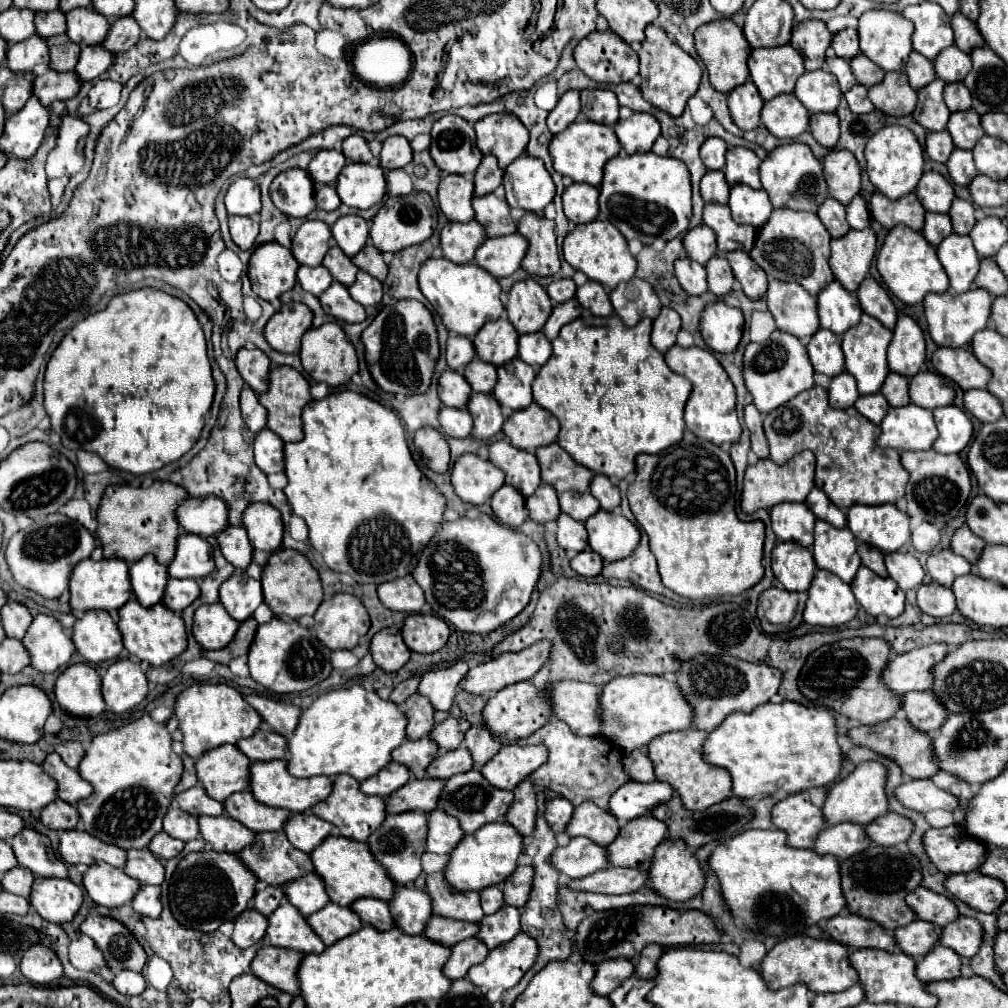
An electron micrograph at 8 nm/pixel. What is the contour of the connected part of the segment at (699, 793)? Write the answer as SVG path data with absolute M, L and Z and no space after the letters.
M693 728L681 730L681 732L667 732L663 736L657 736L651 740L649 758L655 764L655 776L657 780L669 782L673 790L681 794L683 806L689 810L705 810L713 804L723 802L727 796L731 796L731 774L725 768L707 764L703 758L703 742L707 740L707 732L699 732Z

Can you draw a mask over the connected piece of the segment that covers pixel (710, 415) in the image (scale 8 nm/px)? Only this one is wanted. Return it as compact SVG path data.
M671 346L665 352L665 360L669 368L677 374L683 374L687 380L691 380L693 390L685 406L685 424L687 428L713 444L723 444L723 442L737 442L741 436L741 424L735 412L735 388L725 372L725 368L719 364L719 360L709 352L701 350L697 346L691 348L681 348L681 346Z

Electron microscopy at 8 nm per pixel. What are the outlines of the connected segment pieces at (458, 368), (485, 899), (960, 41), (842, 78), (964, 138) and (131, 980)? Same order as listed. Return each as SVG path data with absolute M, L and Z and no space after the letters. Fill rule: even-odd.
M449 336L447 340L447 366L455 372L463 372L463 368L469 364L469 360L475 356L473 342L465 336Z
M491 886L481 892L481 908L485 914L495 914L501 906L503 906L503 892L499 890L499 886Z
M959 12L951 18L951 28L955 32L955 46L963 52L971 52L973 48L979 48L979 46L985 46L985 40L983 36L979 34L975 22L967 20L965 16L961 16Z
M837 56L827 58L827 68L829 68L829 70L831 70L831 74L837 78L837 82L839 82L839 86L841 86L841 92L843 92L843 94L845 94L847 90L851 90L851 86L855 86L855 84L857 84L857 82L855 82L855 78L853 78L853 74L851 74L851 68L849 68L847 60L837 58Z
M973 108L951 114L947 122L947 130L953 136L953 144L961 150L973 150L973 146L985 134L979 124L979 114Z
M123 970L115 976L113 980L113 986L121 992L121 994L127 994L127 996L139 996L145 988L147 988L147 982L143 978L141 972L131 972L131 970Z

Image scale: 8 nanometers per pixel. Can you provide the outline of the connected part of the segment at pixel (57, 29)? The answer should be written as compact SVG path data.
M61 10L37 12L35 26L37 26L37 34L41 38L51 38L51 36L57 36L57 34L65 34L67 18L65 18L65 14Z

